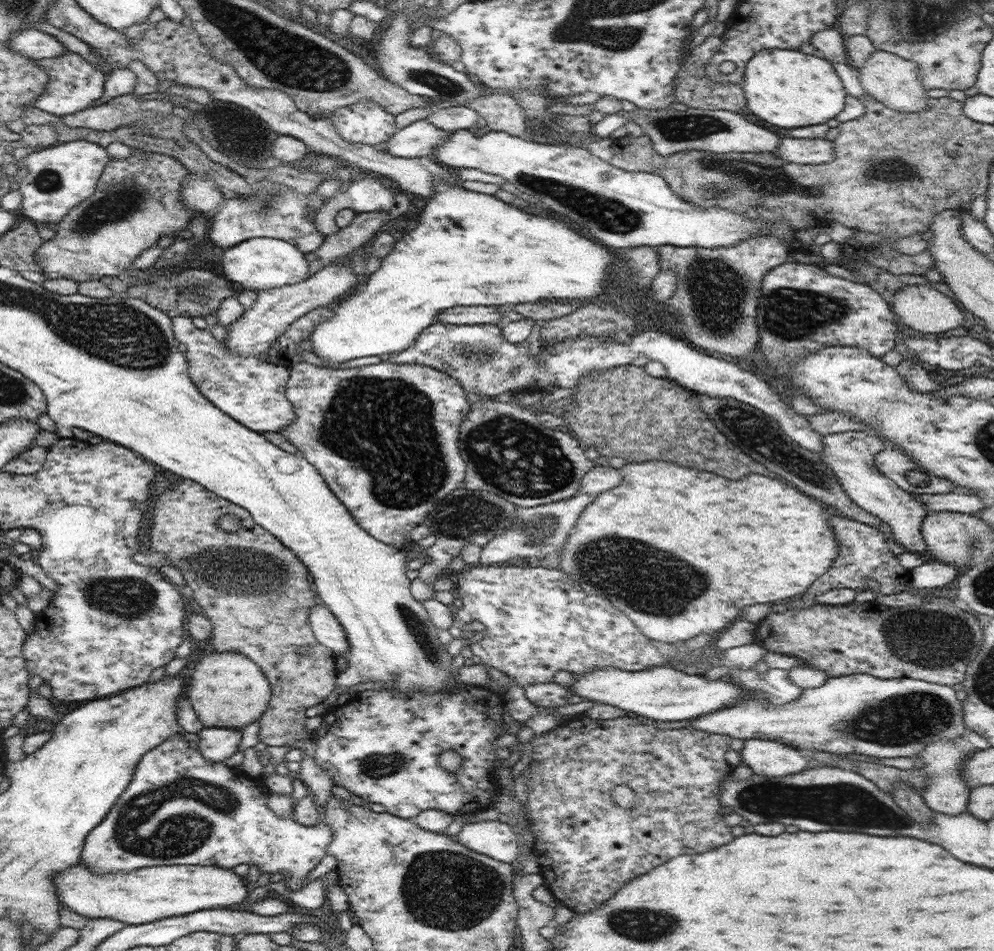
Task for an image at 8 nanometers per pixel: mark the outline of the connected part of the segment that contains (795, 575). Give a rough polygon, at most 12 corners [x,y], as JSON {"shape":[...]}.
{"shape":[[626,463],[560,559],[650,640],[789,601],[839,552],[820,502]]}

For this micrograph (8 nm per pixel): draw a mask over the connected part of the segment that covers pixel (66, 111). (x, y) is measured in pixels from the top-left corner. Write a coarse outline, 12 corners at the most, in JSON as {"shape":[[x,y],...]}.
{"shape":[[74,52],[42,58],[34,106],[62,117],[92,108],[106,76]]}

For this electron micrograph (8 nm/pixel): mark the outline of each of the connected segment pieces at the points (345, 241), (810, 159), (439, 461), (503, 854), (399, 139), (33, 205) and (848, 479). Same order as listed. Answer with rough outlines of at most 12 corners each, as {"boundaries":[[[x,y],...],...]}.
{"boundaries":[[[405,192],[390,212],[357,213],[305,255],[310,275],[364,250],[382,225],[414,211]],[[782,136],[775,155],[786,162],[832,162],[836,152],[825,138]],[[290,367],[282,434],[394,548],[464,484],[457,378]],[[507,823],[464,824],[455,838],[466,848],[504,863],[521,840]],[[427,120],[397,130],[380,150],[404,158],[434,154],[452,132]],[[74,140],[21,160],[19,215],[59,223],[96,189],[106,148]],[[880,431],[822,436],[822,461],[889,537],[920,554],[929,512],[875,465]]]}

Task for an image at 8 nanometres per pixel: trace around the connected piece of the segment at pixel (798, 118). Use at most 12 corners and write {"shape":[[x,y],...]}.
{"shape":[[761,50],[750,113],[789,130],[824,124],[846,90],[828,60]]}

